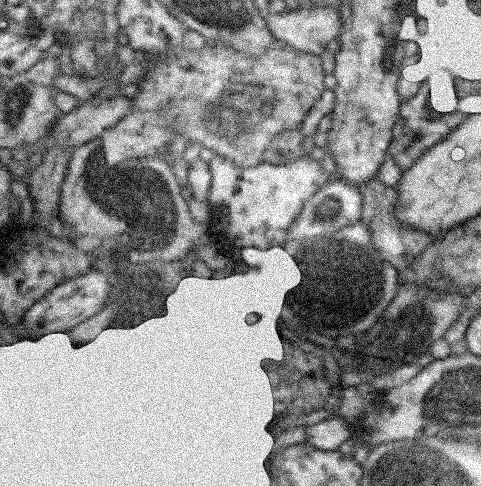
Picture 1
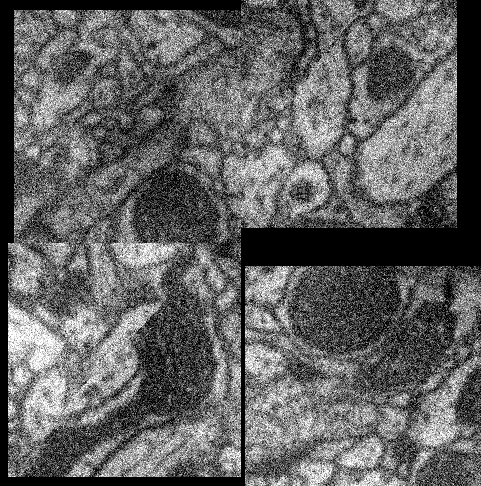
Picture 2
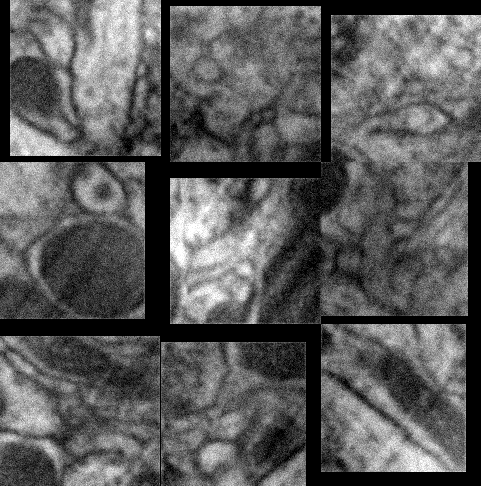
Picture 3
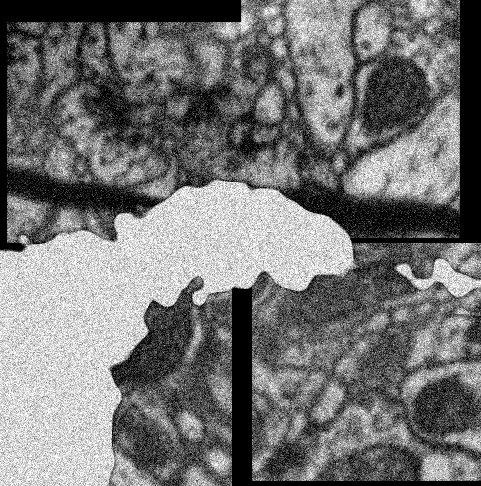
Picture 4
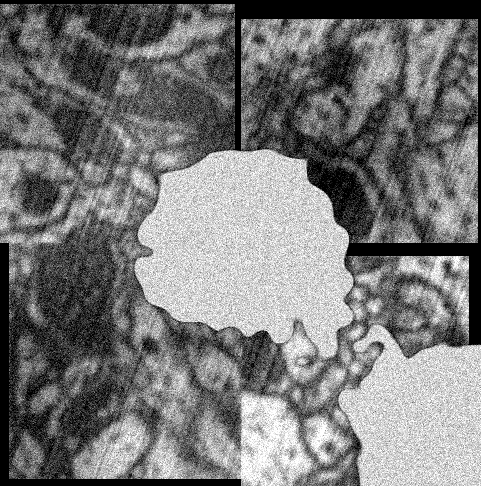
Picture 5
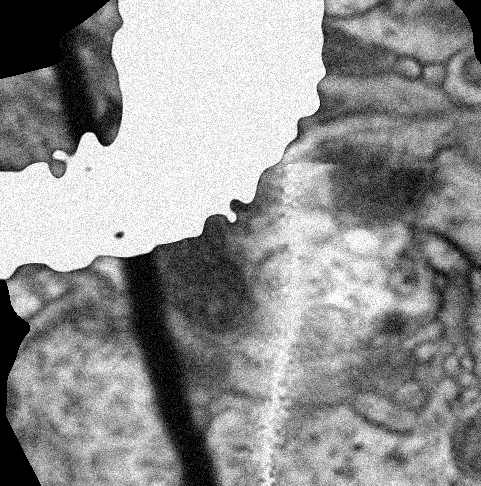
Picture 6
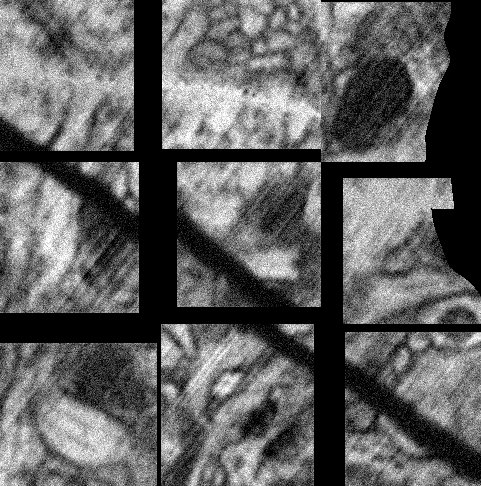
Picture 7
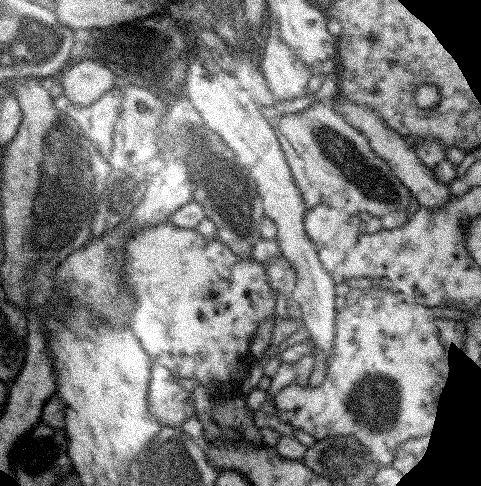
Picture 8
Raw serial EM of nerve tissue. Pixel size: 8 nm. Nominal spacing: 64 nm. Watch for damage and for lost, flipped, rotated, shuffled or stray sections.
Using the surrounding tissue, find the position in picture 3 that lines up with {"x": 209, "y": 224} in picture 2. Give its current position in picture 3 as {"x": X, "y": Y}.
{"x": 290, "y": 204}

